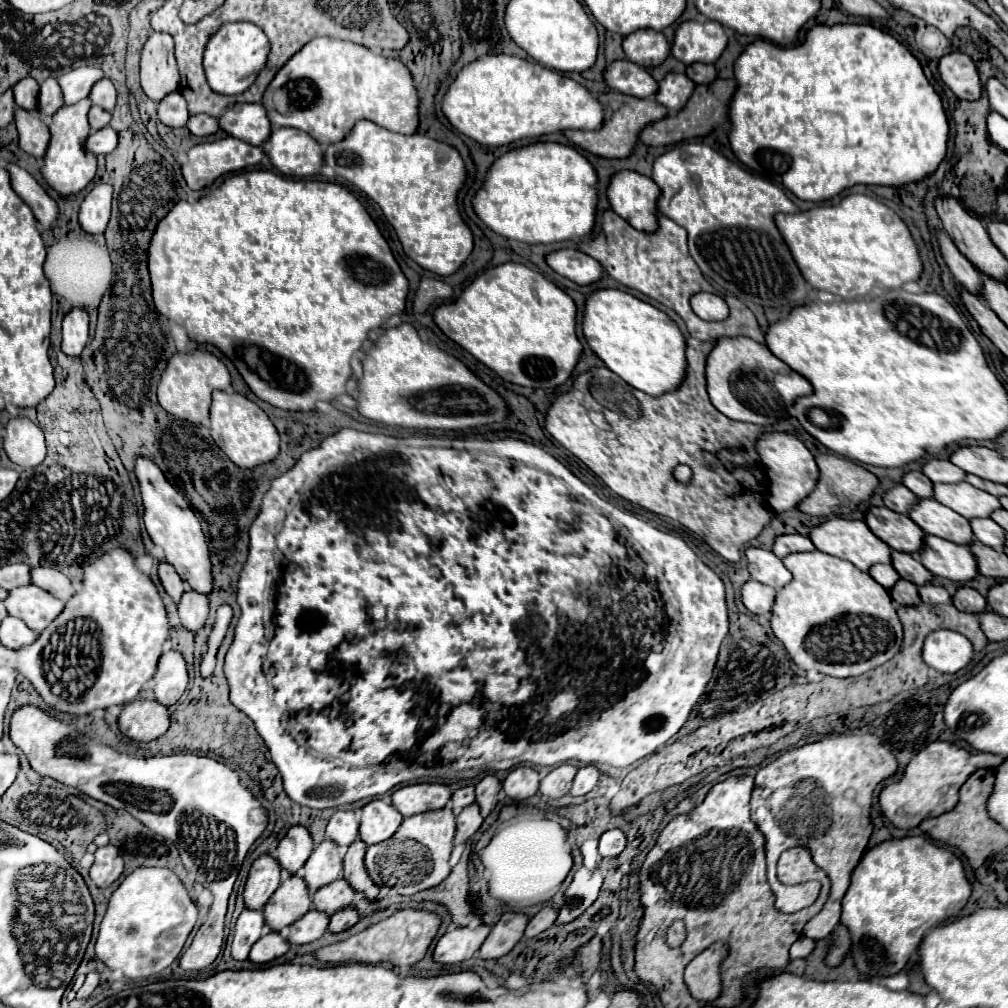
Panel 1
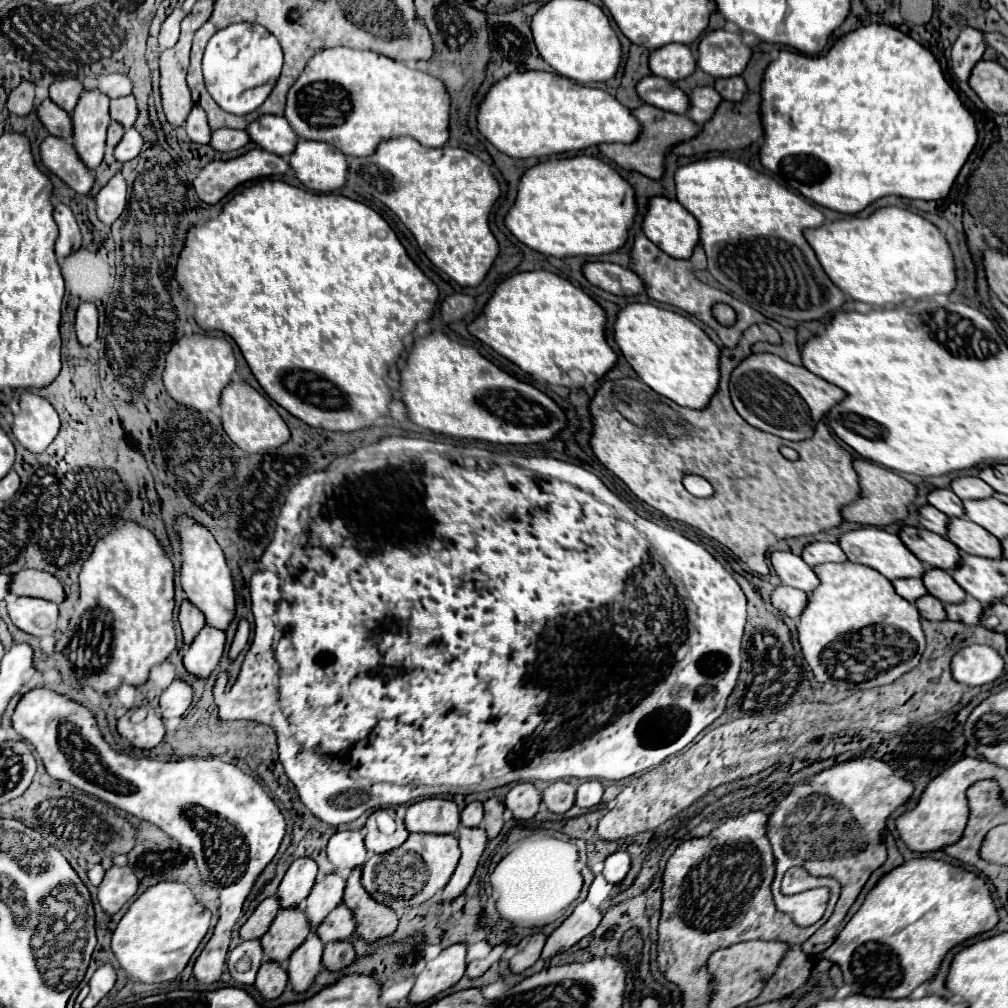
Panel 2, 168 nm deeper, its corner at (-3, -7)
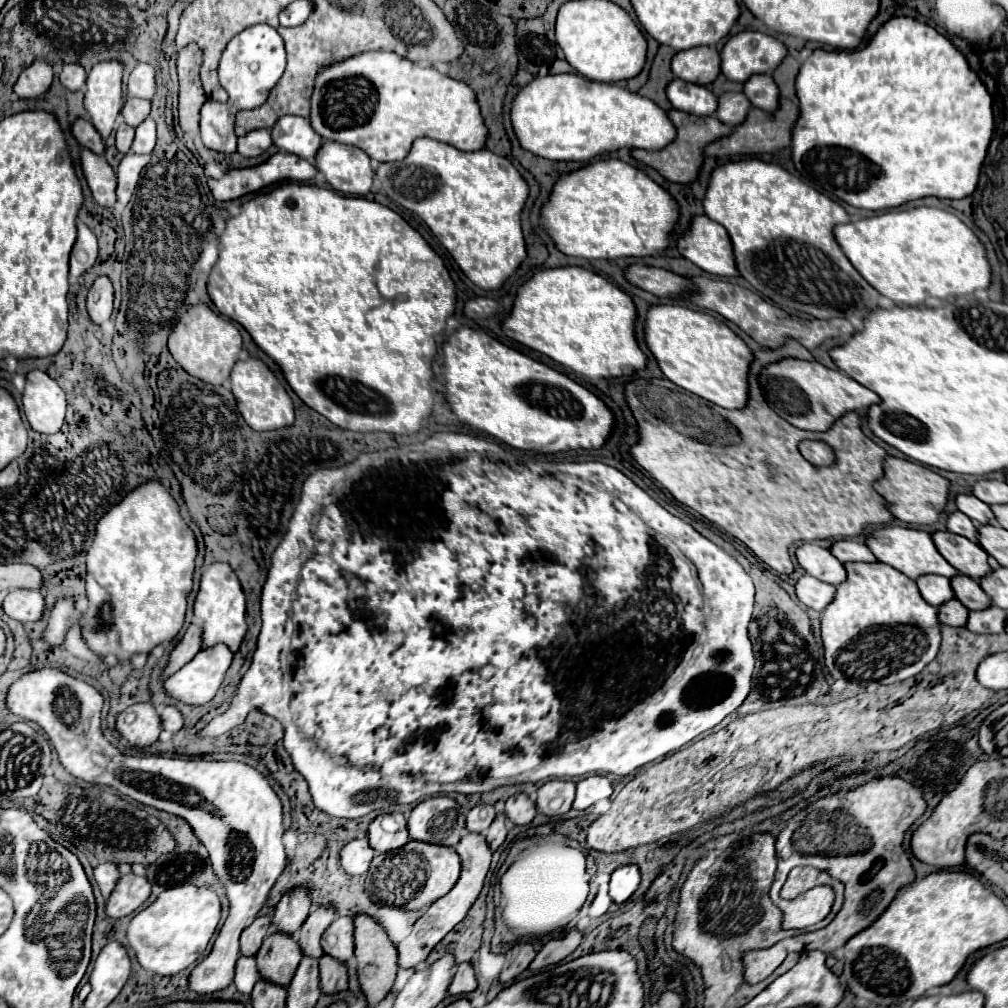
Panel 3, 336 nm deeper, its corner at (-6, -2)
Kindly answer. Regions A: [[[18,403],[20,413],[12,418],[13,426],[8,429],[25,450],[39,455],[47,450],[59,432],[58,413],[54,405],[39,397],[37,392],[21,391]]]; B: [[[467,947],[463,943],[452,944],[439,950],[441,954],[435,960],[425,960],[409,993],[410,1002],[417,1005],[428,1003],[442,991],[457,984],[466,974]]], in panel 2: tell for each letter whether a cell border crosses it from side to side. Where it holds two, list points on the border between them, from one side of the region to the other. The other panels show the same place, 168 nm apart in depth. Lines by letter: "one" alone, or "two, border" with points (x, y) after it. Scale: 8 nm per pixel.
A: one
B: one

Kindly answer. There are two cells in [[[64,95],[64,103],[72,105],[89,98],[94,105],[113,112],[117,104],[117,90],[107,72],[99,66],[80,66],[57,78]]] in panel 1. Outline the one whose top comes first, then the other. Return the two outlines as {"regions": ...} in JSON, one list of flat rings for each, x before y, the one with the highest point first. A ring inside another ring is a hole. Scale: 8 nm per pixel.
{"regions":[[[80,66,57,78,64,95,64,103,72,105,89,98,92,88,107,78,107,72,99,66]],[[105,78,99,83,95,84,95,88,92,88,89,99,94,102,94,105,102,107,102,109,113,112,117,104,117,90,112,83,112,80]]]}

